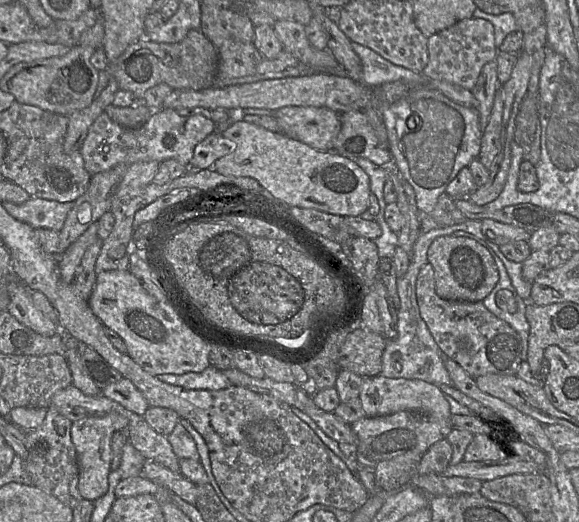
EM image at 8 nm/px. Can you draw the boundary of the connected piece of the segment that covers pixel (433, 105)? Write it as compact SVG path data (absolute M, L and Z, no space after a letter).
M352 42L351 46L361 60L361 81L365 85L376 87L401 80L411 87L405 96L380 109L388 134L389 150L400 173L414 189L416 204L421 212L420 233L449 227L440 225L429 214L459 171L479 156L483 130L478 111L475 107L460 105L429 87L428 79L422 72L395 65L356 42Z

